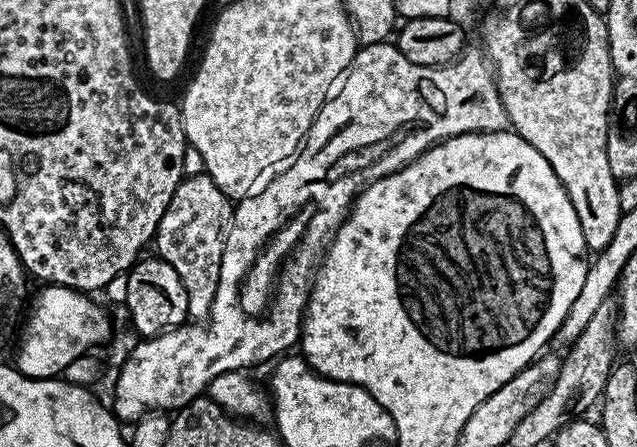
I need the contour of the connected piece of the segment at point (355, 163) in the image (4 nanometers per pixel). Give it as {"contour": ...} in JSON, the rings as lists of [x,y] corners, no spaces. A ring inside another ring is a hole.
{"contour":[[[388,41],[361,46],[357,50],[354,61],[344,72],[338,90],[329,94],[328,99],[322,105],[300,150],[296,152],[295,159],[291,160],[290,165],[285,166],[276,178],[270,181],[270,185],[266,185],[266,189],[262,189],[262,193],[249,199],[241,199],[235,204],[232,223],[228,227],[226,245],[222,253],[222,273],[218,277],[218,293],[214,293],[212,313],[206,323],[208,331],[199,331],[196,328],[199,326],[196,325],[181,325],[172,328],[171,331],[163,331],[160,335],[141,338],[140,344],[125,357],[124,364],[120,367],[120,376],[116,379],[116,400],[110,403],[116,418],[131,425],[143,415],[147,415],[149,411],[175,412],[177,409],[185,407],[190,401],[201,398],[207,392],[210,381],[214,381],[214,377],[222,377],[222,373],[231,371],[252,369],[248,367],[254,366],[255,363],[264,363],[267,359],[275,360],[277,357],[291,352],[300,342],[300,328],[304,321],[304,309],[308,305],[308,293],[312,280],[324,257],[324,252],[328,250],[328,245],[337,229],[343,225],[352,204],[356,201],[356,196],[374,181],[387,175],[393,175],[395,171],[403,169],[407,163],[414,162],[422,152],[430,150],[435,143],[440,143],[443,139],[479,131],[502,131],[508,126],[508,110],[504,107],[500,90],[496,87],[495,74],[486,62],[483,50],[471,51],[468,49],[459,58],[447,63],[444,67],[427,67],[426,65],[414,65],[414,61],[406,61],[406,57],[402,57],[400,50]]]}

